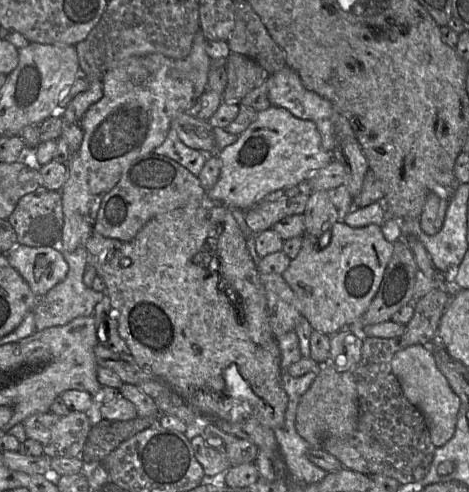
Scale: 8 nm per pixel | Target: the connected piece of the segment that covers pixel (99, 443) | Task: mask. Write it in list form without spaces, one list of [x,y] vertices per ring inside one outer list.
[[[137,417],[126,421],[96,419],[80,458],[86,463],[102,462],[122,442],[157,425],[157,417]]]

